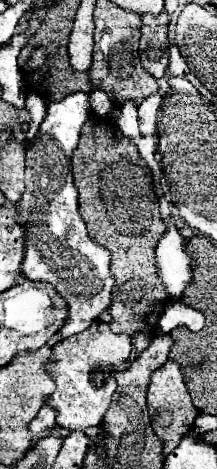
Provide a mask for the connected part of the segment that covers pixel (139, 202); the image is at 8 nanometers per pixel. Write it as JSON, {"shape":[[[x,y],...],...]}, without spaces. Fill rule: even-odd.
{"shape":[[[92,114],[82,128],[76,152],[72,152],[72,172],[74,172],[74,184],[80,196],[80,216],[86,222],[88,236],[96,244],[108,248],[112,254],[110,268],[112,268],[114,288],[112,288],[112,308],[108,308],[112,316],[110,330],[116,334],[134,334],[136,330],[144,330],[152,334],[156,330],[156,324],[164,310],[168,294],[162,290],[162,284],[156,276],[156,266],[154,266],[154,248],[160,234],[166,230],[166,226],[160,220],[158,198],[154,194],[150,168],[140,158],[136,146],[122,136],[114,120]]]}

